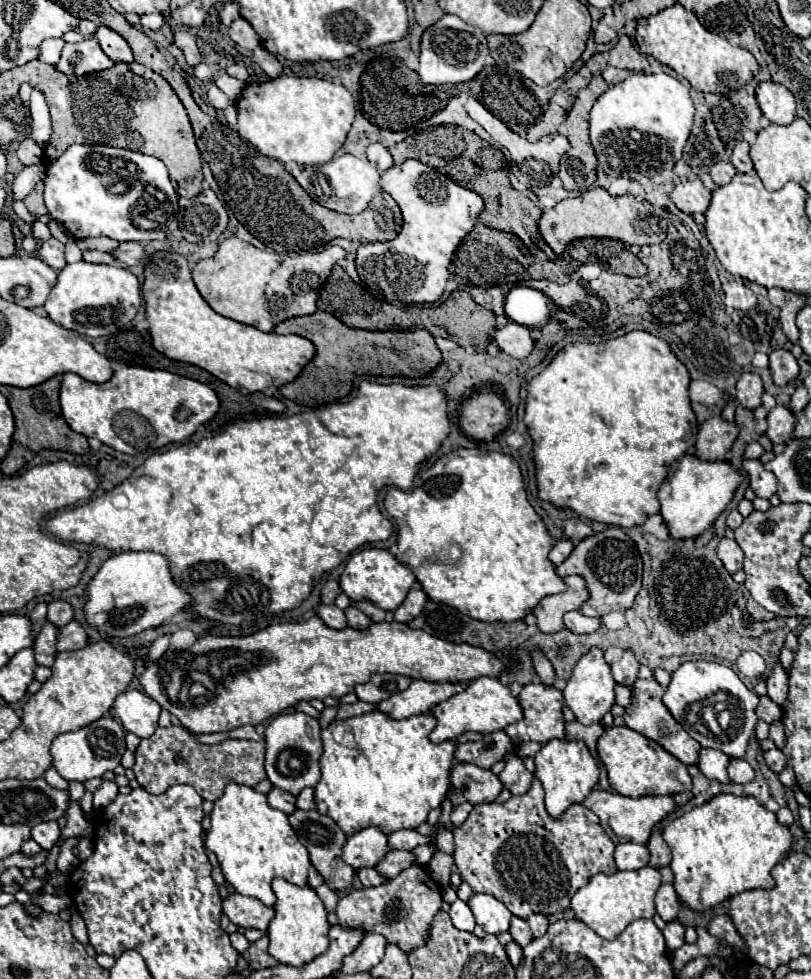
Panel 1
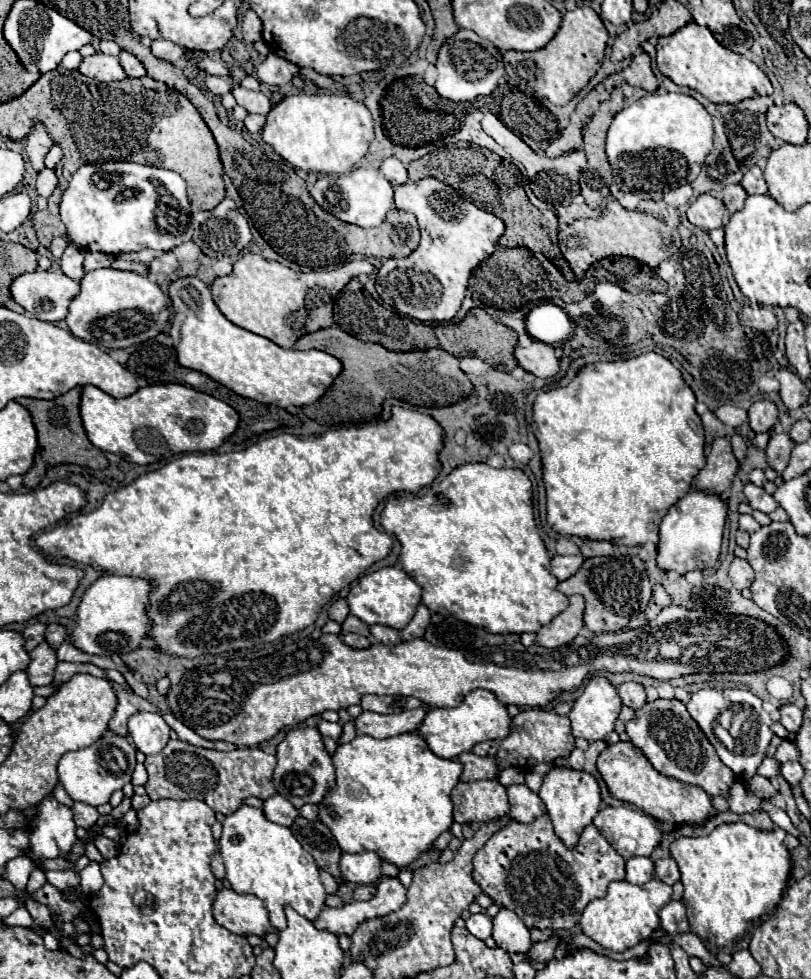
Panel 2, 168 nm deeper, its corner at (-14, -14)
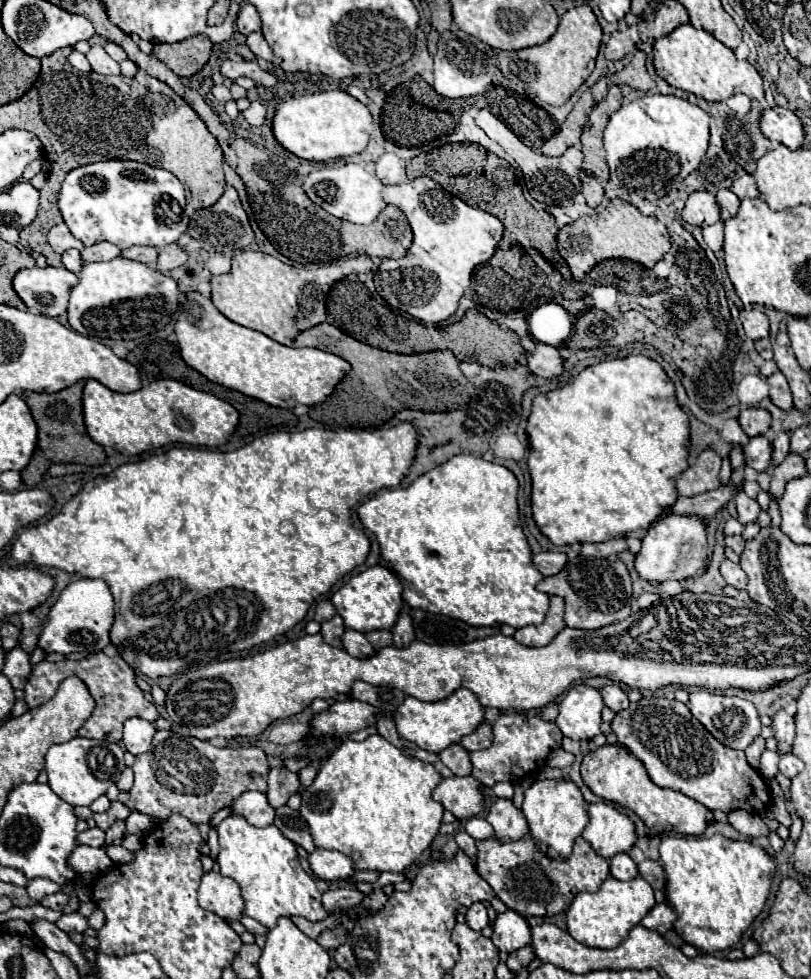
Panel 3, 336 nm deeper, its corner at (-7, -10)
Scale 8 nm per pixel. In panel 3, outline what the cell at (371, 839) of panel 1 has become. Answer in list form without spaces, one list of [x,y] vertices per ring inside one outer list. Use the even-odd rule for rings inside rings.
[[[317,848],[317,852],[309,854],[311,870],[321,880],[345,880],[355,874],[355,864],[349,856],[333,850]]]

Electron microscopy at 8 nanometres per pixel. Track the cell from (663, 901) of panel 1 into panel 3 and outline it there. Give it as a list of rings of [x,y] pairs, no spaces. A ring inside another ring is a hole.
[[[661,902],[641,920],[641,926],[655,930],[655,932],[661,932],[661,934],[667,934],[673,928],[675,920],[677,920],[677,916],[675,916],[673,908],[667,902]]]

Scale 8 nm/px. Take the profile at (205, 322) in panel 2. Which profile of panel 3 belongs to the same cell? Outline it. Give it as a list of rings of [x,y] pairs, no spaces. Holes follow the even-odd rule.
[[[199,292],[181,294],[181,312],[175,322],[179,352],[185,364],[201,372],[207,380],[245,396],[263,400],[277,408],[295,408],[297,404],[319,404],[335,384],[349,372],[349,362],[319,348],[289,348],[265,334],[227,320],[209,298]]]

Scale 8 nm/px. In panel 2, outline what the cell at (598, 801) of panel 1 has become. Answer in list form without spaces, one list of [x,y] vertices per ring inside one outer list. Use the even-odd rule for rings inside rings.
[[[606,806],[598,812],[598,816],[594,818],[594,826],[600,830],[600,834],[608,840],[608,844],[624,858],[632,858],[632,856],[650,856],[652,850],[660,844],[662,838],[662,830],[656,826],[654,818],[644,814],[642,810],[634,810],[634,808],[612,808]]]

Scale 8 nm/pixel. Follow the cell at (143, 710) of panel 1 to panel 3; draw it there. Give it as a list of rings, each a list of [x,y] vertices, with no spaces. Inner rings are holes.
[[[129,718],[125,720],[125,728],[123,728],[123,744],[133,756],[143,754],[149,750],[155,732],[157,730],[153,722],[147,722],[141,718]]]

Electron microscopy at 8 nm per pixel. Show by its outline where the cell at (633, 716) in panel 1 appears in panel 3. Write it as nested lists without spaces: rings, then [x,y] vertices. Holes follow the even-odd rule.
[[[641,698],[627,710],[617,712],[611,728],[619,744],[645,764],[649,778],[661,788],[679,790],[709,810],[731,812],[743,808],[761,814],[769,806],[771,792],[759,772],[747,764],[745,754],[717,742],[679,700]]]

